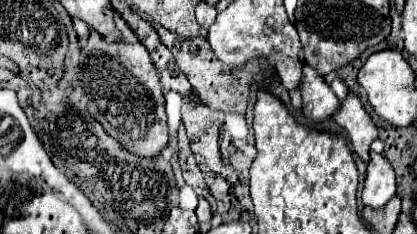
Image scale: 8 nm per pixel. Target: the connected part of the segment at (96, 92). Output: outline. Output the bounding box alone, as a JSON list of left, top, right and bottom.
[79,30,167,160]

